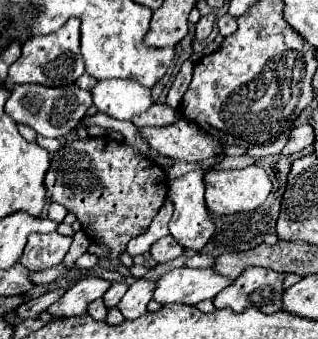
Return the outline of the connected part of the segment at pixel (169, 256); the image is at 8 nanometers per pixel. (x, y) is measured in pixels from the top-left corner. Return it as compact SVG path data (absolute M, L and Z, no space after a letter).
M167 235L167 237L161 237L159 241L155 241L153 245L151 245L151 257L157 261L157 263L169 263L169 261L173 261L173 259L177 259L179 255L183 255L183 247L171 237L171 235Z

